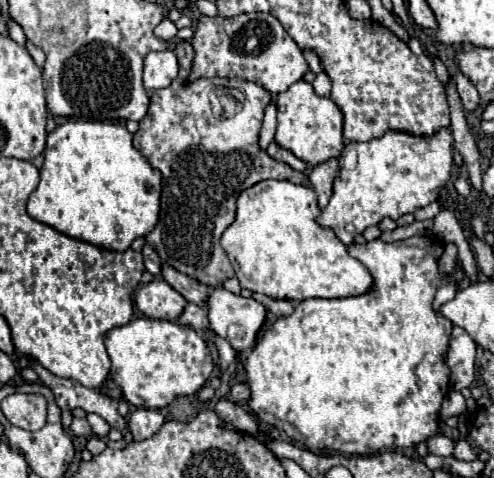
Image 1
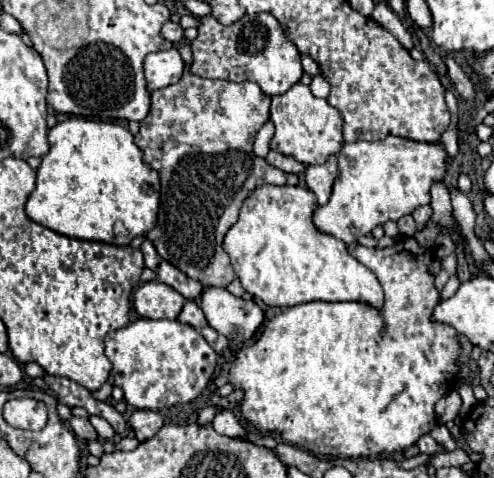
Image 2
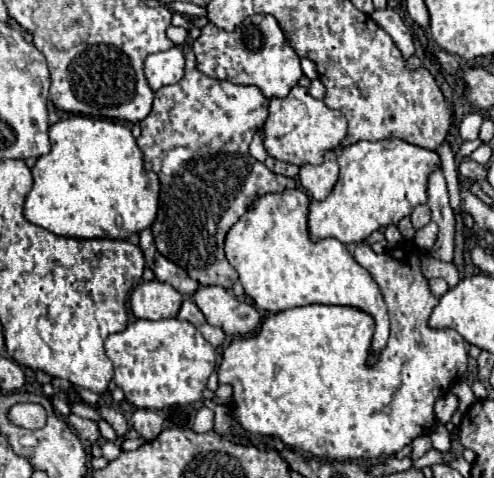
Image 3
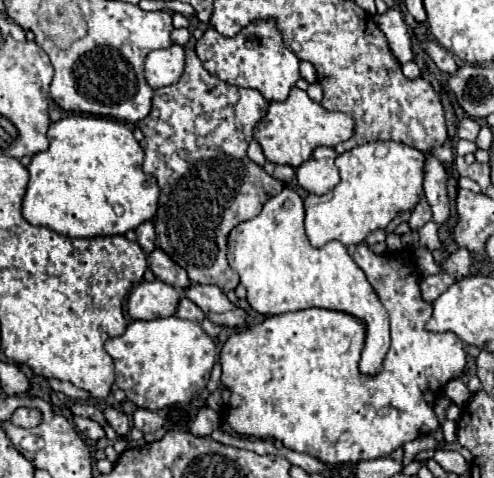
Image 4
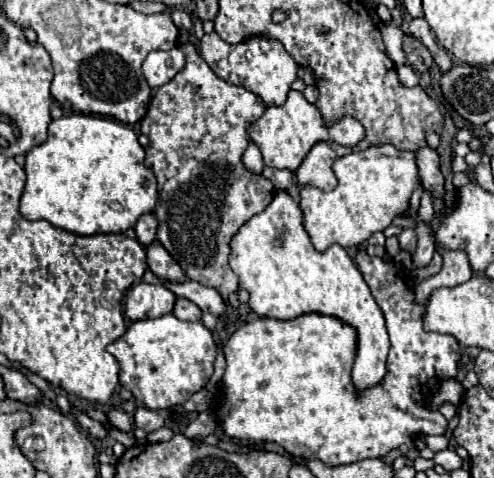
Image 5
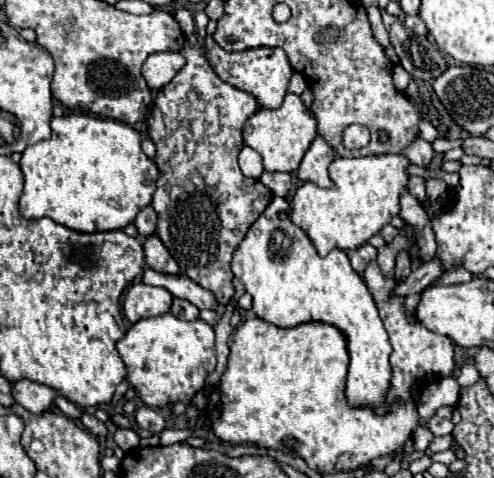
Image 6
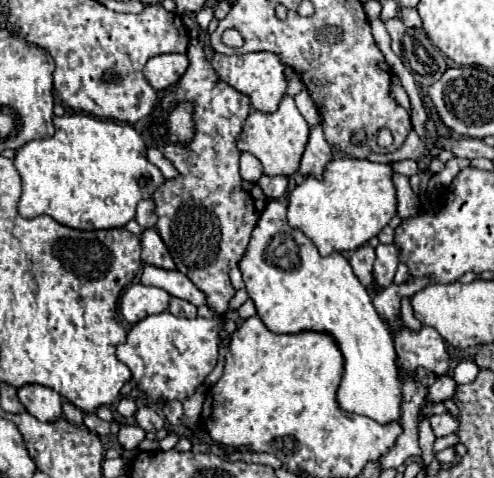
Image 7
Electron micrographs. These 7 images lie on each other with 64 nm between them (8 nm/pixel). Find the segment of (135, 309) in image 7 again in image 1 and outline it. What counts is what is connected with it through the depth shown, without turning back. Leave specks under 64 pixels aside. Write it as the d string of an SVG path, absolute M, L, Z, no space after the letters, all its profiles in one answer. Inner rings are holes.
M152 280L136 292L136 306L148 318L176 322L186 304L186 298L178 294L166 280Z

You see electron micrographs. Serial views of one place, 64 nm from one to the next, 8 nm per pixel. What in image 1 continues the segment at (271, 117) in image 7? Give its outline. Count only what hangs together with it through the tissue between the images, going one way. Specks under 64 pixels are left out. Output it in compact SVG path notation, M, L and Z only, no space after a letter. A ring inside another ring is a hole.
M298 80L286 92L278 94L276 144L290 150L310 166L322 164L330 158L340 158L344 150L342 122L344 122L342 110L330 98L316 96L312 84L306 80Z

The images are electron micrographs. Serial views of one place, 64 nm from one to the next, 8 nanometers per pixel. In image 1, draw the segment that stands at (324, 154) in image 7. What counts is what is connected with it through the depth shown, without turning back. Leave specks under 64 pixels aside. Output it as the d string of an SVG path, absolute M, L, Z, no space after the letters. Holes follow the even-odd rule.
M332 158L328 162L322 162L322 164L314 166L310 176L308 176L316 194L318 194L318 206L320 208L326 208L326 204L332 196L332 182L336 178L336 172L338 172L338 160Z

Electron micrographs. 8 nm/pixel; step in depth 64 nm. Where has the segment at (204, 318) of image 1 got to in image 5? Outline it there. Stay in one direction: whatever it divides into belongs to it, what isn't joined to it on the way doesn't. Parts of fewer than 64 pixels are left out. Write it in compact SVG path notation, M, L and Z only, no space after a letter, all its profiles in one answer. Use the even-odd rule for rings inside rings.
M178 298L176 300L176 306L174 306L172 314L176 318L180 318L180 320L202 320L202 310L196 308L196 304L192 304L186 298Z

